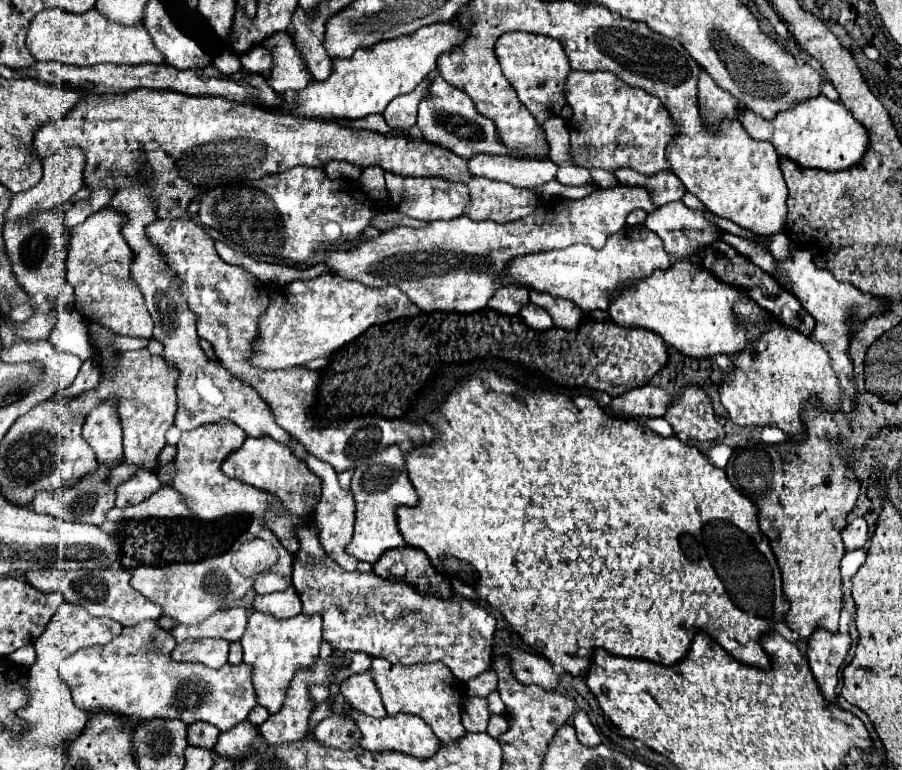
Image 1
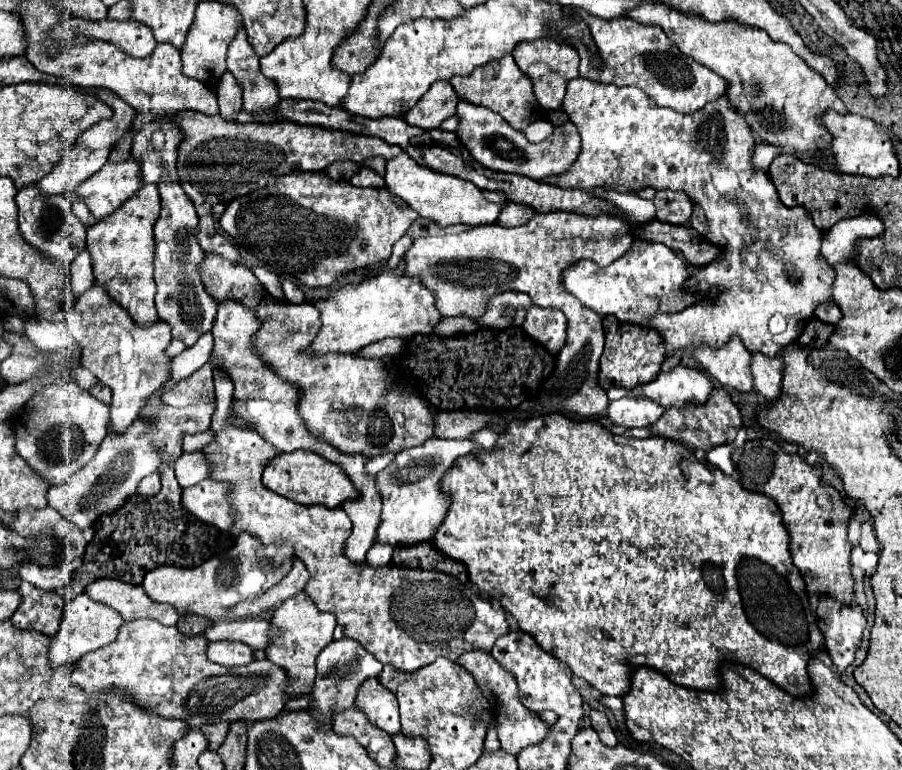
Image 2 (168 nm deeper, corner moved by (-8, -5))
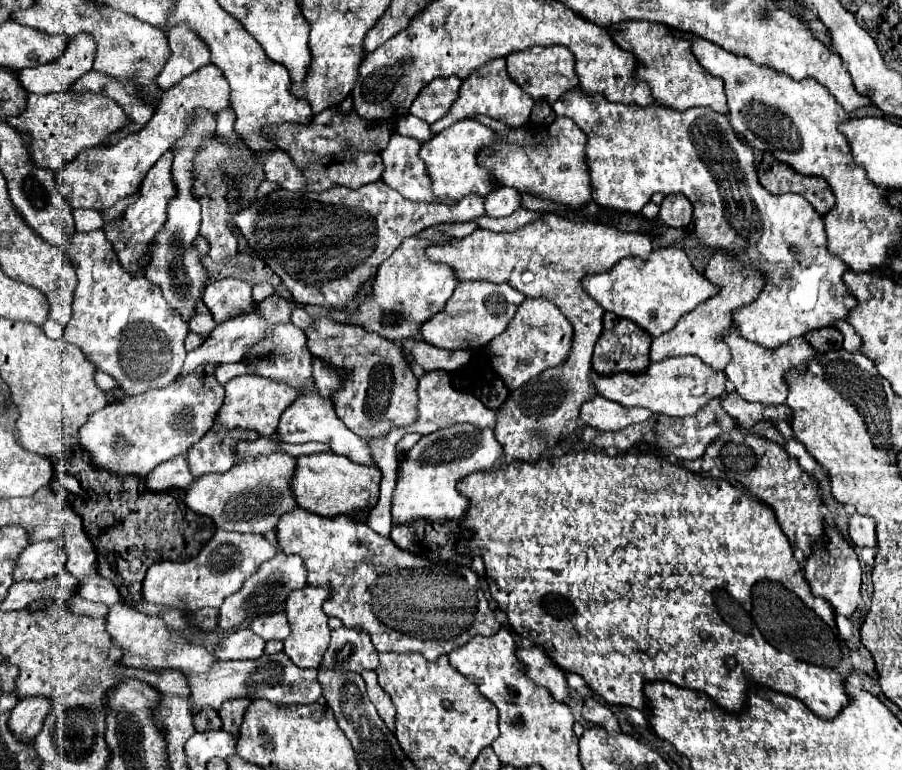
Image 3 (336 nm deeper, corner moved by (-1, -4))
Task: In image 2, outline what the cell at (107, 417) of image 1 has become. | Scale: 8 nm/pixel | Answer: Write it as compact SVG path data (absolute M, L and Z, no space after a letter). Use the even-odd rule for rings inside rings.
M101 287L87 289L75 301L73 309L67 313L67 325L69 333L83 347L81 365L113 391L109 403L109 431L123 435L139 417L145 399L167 379L171 357L165 355L165 347L173 339L169 327L163 321L153 327L137 327L127 311L113 303Z

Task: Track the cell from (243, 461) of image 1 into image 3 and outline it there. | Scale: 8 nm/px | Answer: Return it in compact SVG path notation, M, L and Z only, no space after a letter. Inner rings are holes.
M310 454L300 456L296 466L296 476L292 480L292 492L296 494L298 506L320 516L354 514L360 510L370 510L378 502L382 472L378 466L364 466L350 462L348 458L336 454Z

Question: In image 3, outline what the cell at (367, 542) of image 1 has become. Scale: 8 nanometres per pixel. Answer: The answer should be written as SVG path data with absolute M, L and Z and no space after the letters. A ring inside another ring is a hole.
M454 424L432 432L430 436L422 436L398 466L392 520L416 522L418 518L430 518L430 522L436 522L438 518L464 518L470 508L470 500L456 490L456 484L472 472L494 470L500 458L502 446L498 444L490 428Z

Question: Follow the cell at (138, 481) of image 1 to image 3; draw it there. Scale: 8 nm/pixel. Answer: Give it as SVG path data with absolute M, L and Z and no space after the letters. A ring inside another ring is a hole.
M176 456L172 460L162 462L160 466L156 466L148 478L146 478L146 486L150 490L166 490L166 488L186 488L194 482L194 474L188 468L188 460L184 456Z

